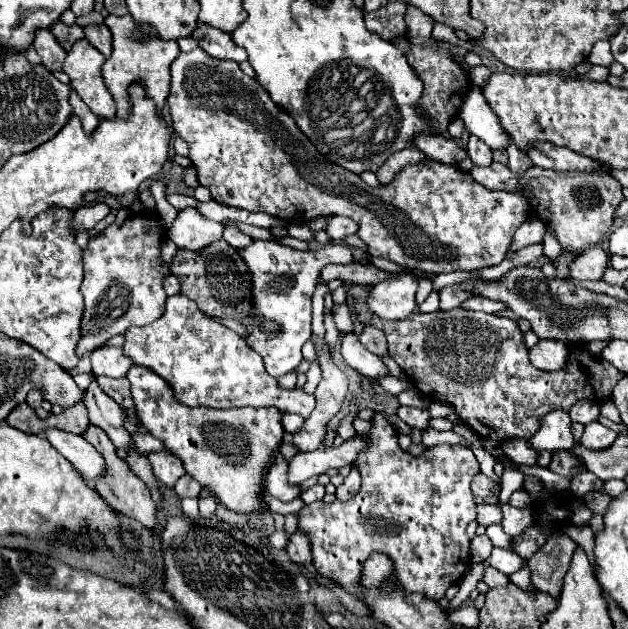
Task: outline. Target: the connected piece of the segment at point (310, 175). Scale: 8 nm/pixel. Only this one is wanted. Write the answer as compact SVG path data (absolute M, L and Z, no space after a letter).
M200 47L190 53L180 53L170 65L170 73L172 87L168 109L174 133L188 143L198 181L210 189L212 199L218 203L248 211L264 211L284 221L294 219L294 223L310 223L320 215L346 215L360 225L358 235L368 243L370 255L428 273L476 271L502 263L514 231L530 217L530 203L524 195L484 189L470 173L434 159L406 167L388 187L366 185L352 171L324 159L298 129L294 119L270 99L258 81L244 75L238 63L216 59Z

